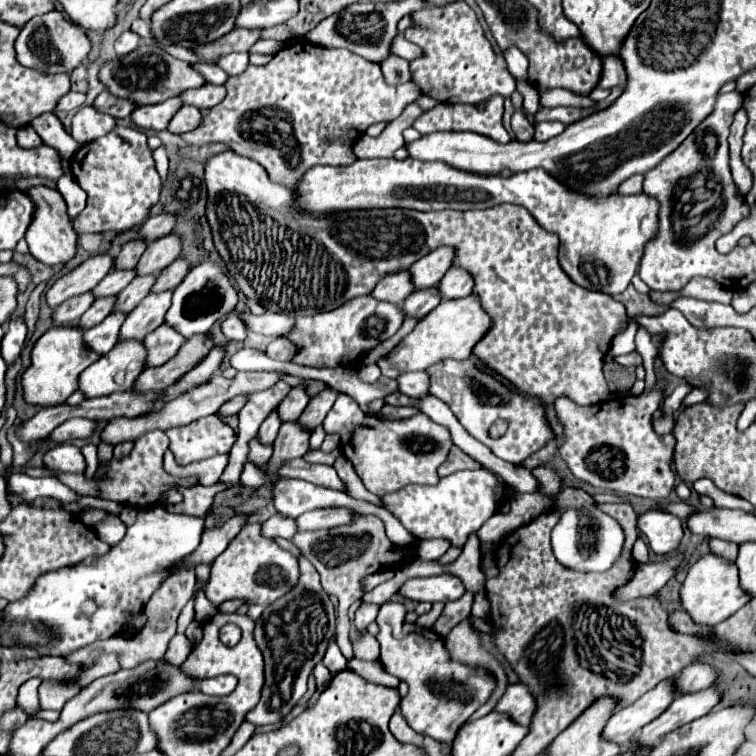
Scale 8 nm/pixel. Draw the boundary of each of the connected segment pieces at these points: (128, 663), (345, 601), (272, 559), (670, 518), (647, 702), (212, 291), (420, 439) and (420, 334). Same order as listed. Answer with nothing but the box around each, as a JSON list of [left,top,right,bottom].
[[67,569,196,669],[293,515,415,661],[207,523,299,607],[637,511,683,555],[603,679,677,745],[165,261,239,339],[323,395,453,497],[377,293,493,379]]

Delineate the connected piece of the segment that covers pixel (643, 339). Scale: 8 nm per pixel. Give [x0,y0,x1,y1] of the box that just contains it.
[635,331,657,391]

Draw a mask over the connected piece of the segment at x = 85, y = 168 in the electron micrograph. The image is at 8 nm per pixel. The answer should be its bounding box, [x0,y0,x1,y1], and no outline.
[69,125,161,233]

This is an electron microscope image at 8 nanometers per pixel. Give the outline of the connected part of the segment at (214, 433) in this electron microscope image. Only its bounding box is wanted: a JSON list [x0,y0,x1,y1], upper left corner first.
[169,415,237,465]

